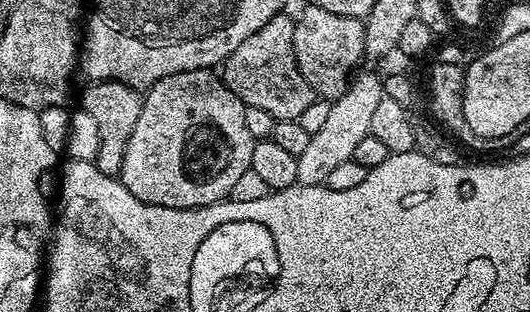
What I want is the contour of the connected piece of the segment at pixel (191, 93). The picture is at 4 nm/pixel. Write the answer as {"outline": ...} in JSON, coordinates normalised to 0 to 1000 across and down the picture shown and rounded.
{"outline":[[[374,218],[342,237],[319,237],[275,285],[266,340],[266,378],[251,404],[243,468],[236,468],[236,519],[221,567],[266,647],[321,667],[377,667],[415,654],[474,545],[477,468],[483,449],[462,404],[462,340],[421,269],[404,228]]]}

